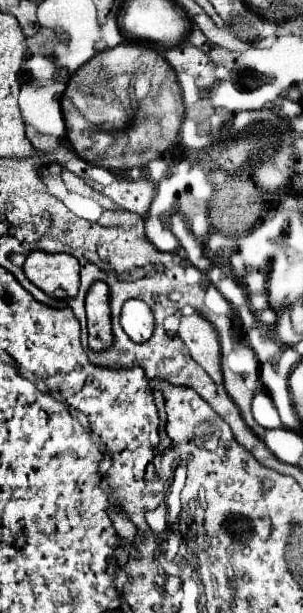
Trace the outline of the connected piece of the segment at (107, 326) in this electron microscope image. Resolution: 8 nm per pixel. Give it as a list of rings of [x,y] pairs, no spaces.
[[[96,281],[86,295],[86,315],[88,315],[88,341],[102,345],[102,351],[110,349],[114,343],[112,323],[110,323],[110,303],[108,285]]]

